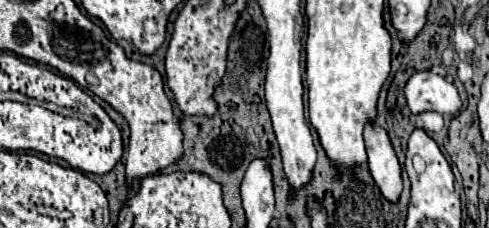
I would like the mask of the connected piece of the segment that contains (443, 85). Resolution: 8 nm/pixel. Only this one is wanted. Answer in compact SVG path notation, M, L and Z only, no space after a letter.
M430 70L412 74L404 86L404 96L412 114L434 110L440 114L454 116L462 108L462 100L456 86L446 78L432 74Z

